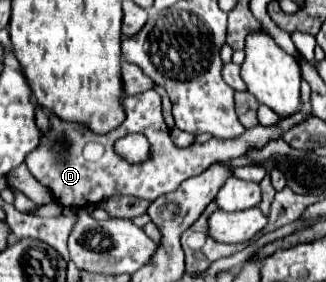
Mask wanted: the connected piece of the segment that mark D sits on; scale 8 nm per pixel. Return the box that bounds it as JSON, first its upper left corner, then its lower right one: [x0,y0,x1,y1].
[25,89,307,207]

